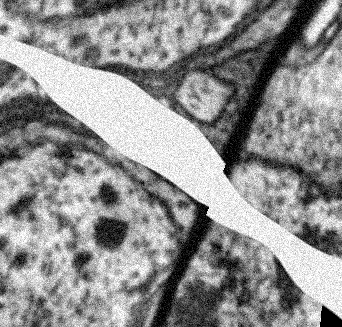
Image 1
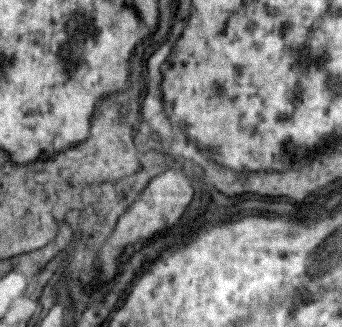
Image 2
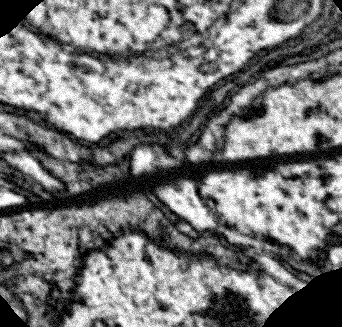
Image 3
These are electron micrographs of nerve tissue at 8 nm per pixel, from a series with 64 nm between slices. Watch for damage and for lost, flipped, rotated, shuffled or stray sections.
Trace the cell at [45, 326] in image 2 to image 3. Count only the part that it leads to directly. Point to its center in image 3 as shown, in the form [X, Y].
[26, 162]

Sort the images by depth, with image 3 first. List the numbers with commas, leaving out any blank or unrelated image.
3, 1, 2

